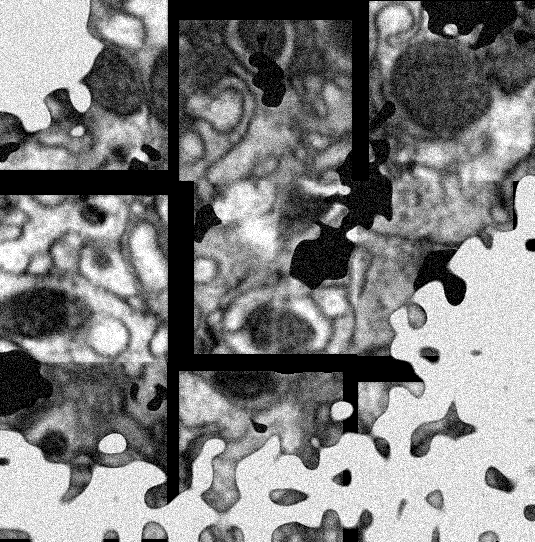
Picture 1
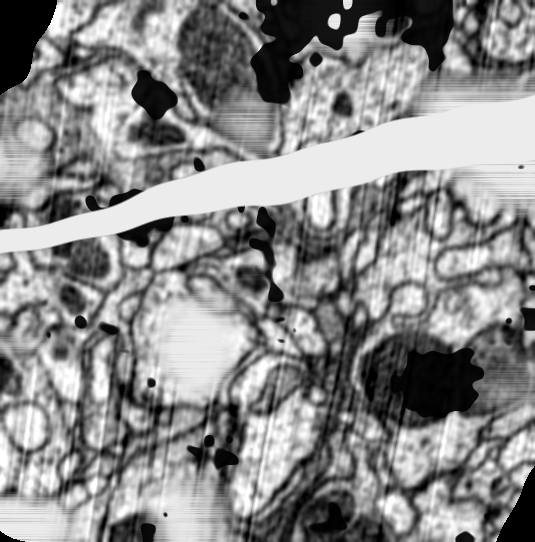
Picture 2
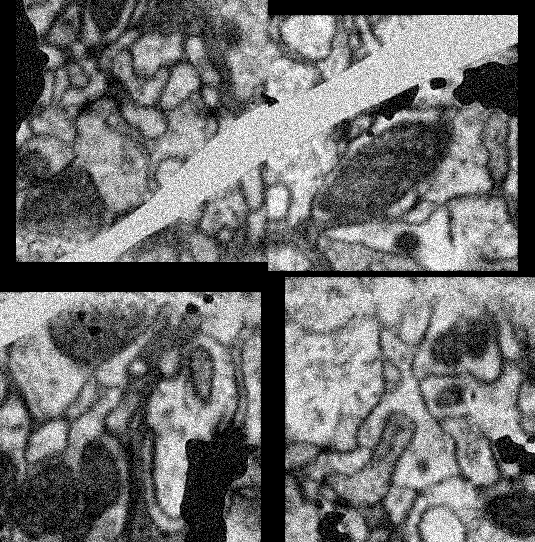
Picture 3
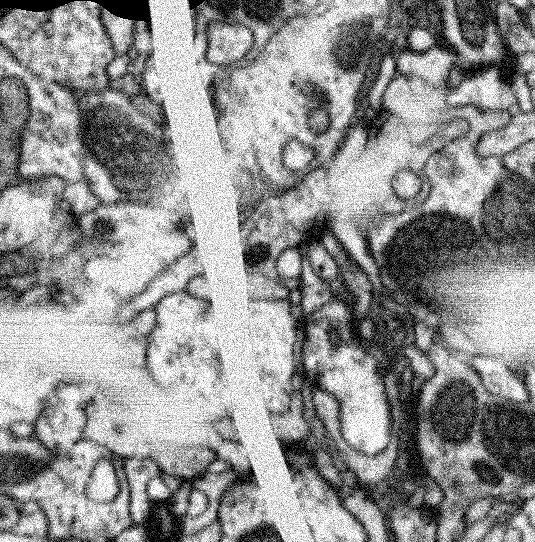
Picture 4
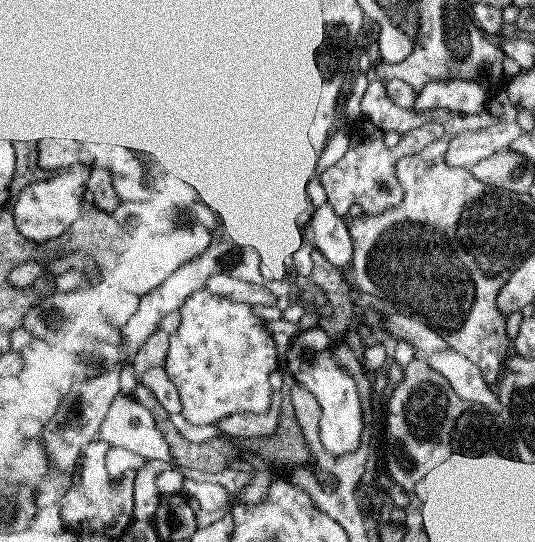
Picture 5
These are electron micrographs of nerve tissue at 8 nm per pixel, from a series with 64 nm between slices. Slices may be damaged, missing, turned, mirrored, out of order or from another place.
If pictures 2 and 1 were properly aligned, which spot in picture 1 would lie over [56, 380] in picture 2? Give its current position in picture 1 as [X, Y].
[111, 284]

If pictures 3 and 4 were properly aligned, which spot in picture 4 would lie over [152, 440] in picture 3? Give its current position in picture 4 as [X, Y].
[394, 390]

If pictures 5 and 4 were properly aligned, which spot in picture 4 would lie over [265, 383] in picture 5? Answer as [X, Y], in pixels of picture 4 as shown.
[282, 378]

